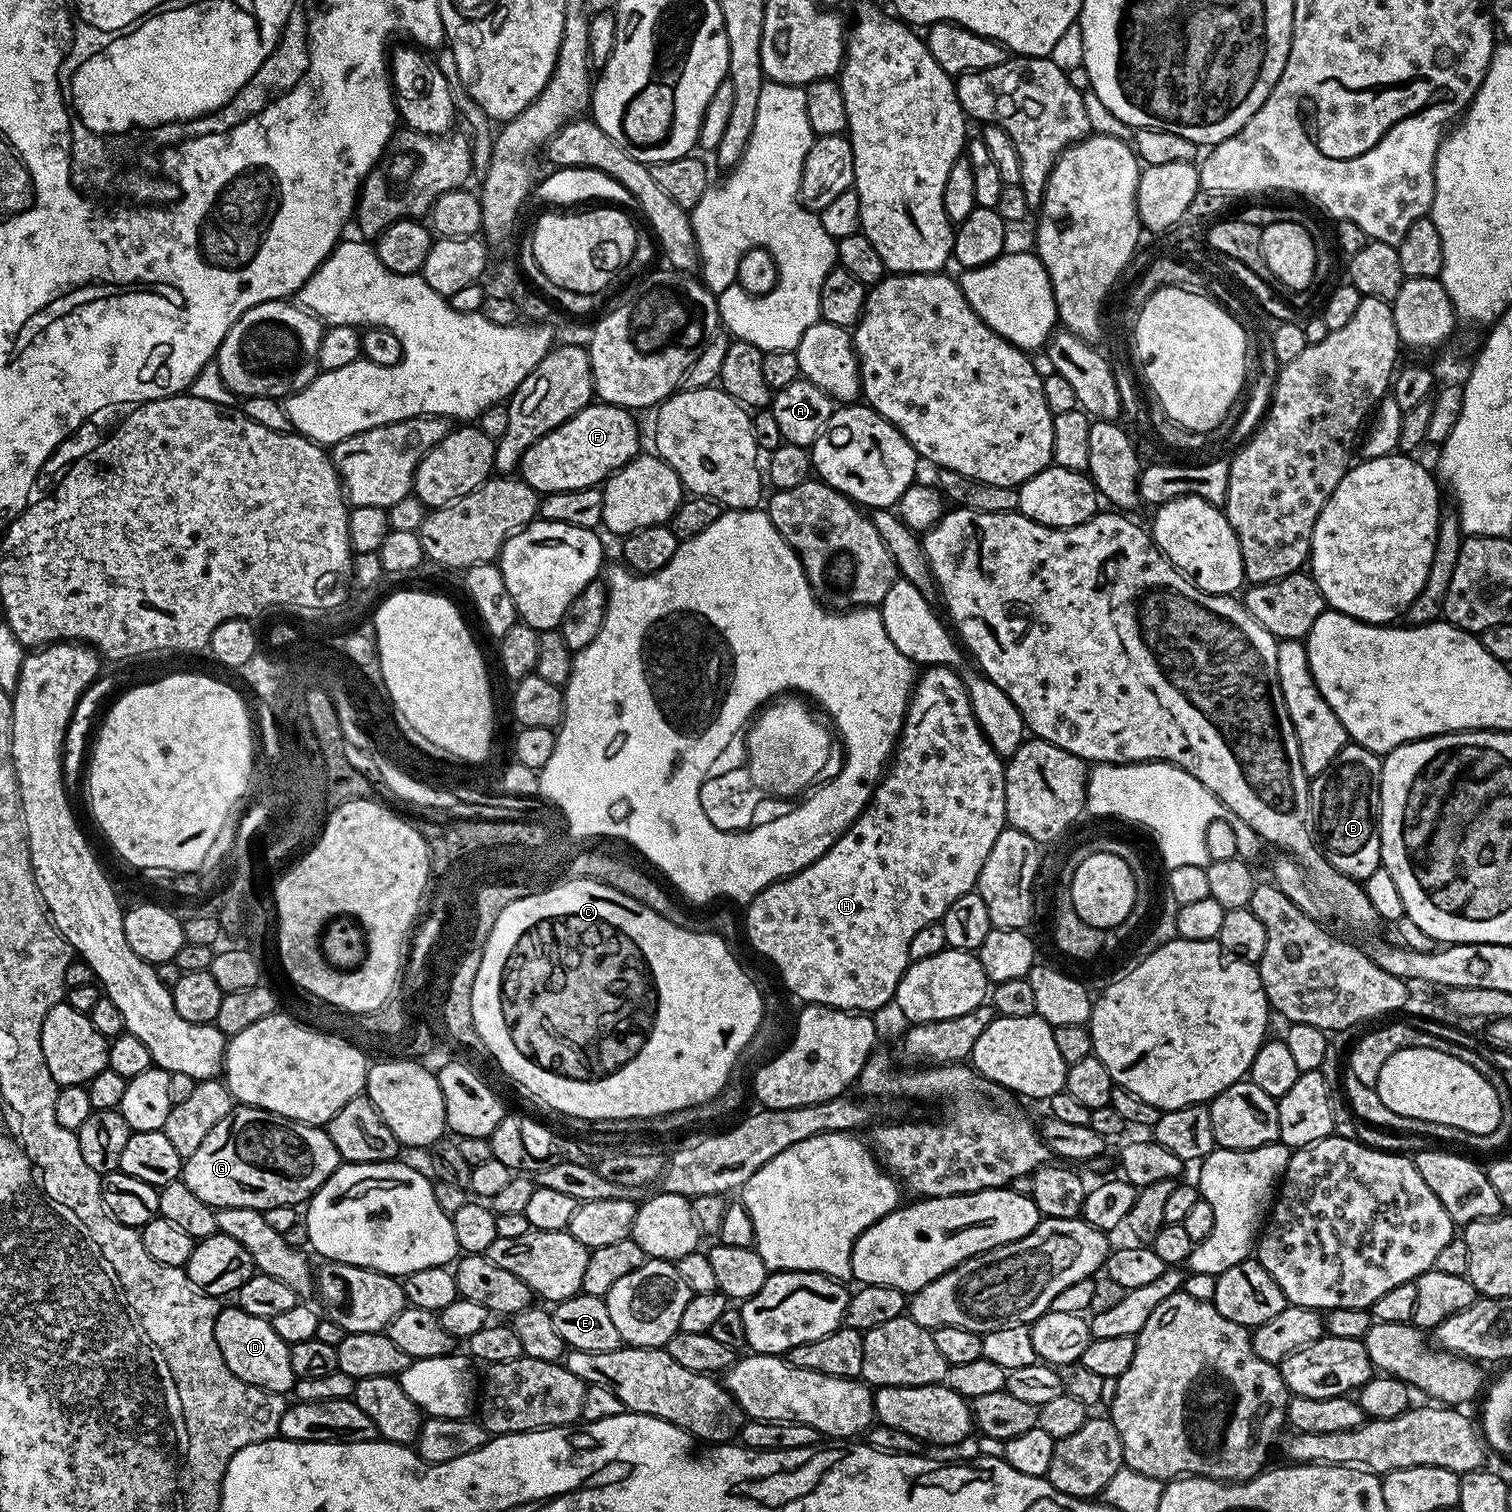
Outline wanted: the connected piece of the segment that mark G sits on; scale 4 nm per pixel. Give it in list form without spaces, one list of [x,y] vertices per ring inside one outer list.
[[[236,1106],[183,1161],[182,1179],[202,1202],[217,1210],[230,1206],[263,1210],[283,1204],[303,1205],[341,1163],[323,1127],[288,1120],[261,1108]]]

